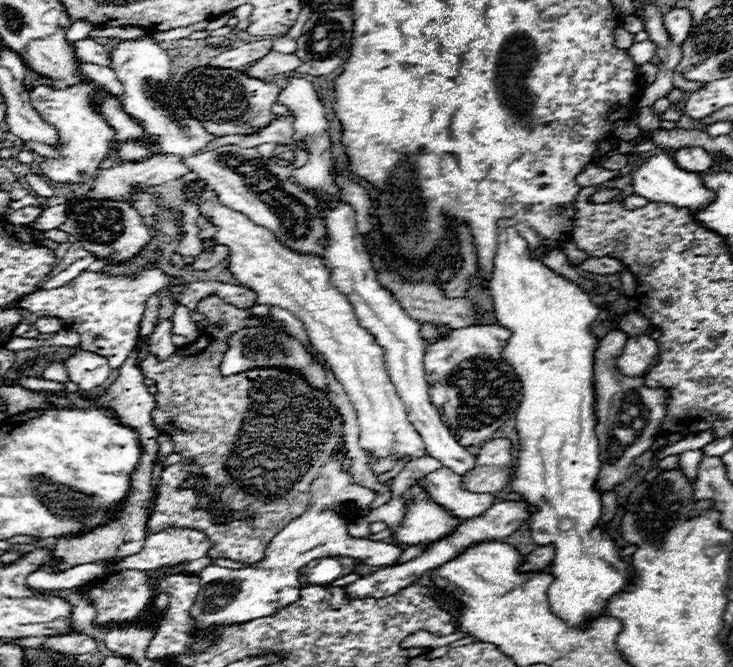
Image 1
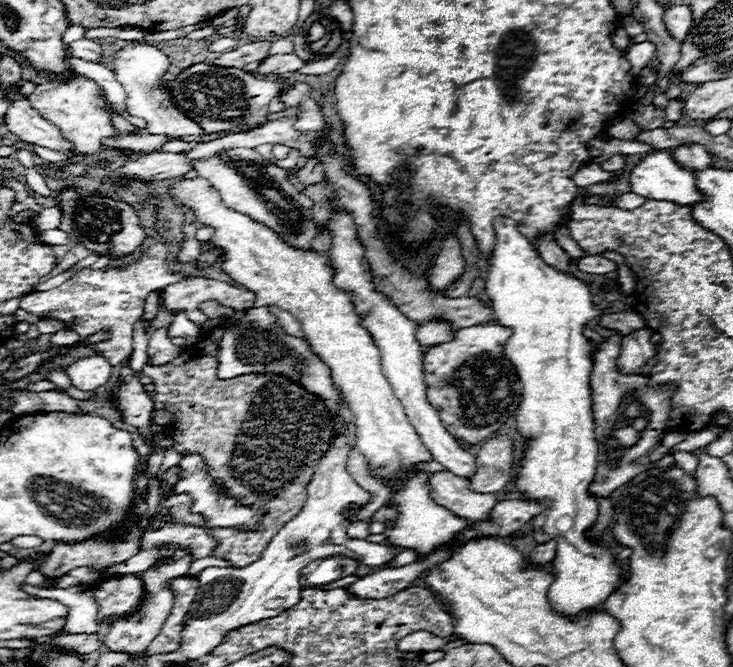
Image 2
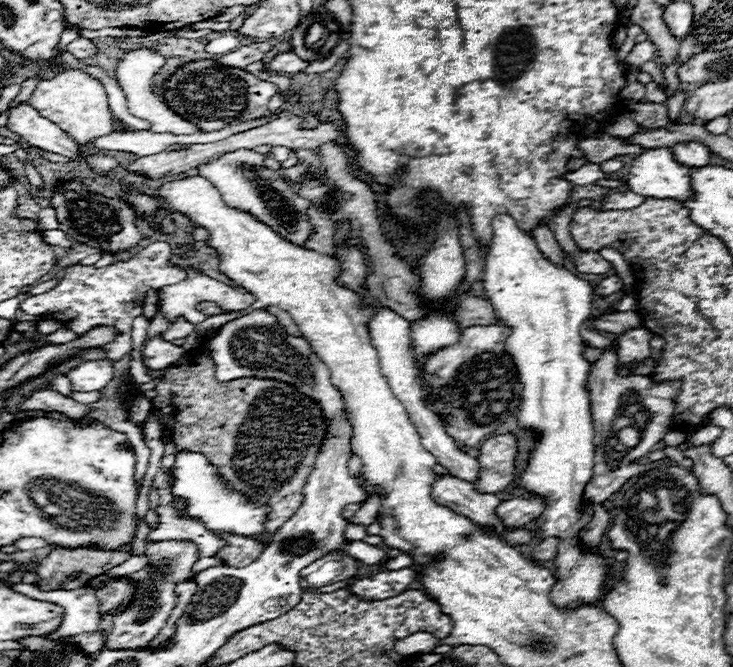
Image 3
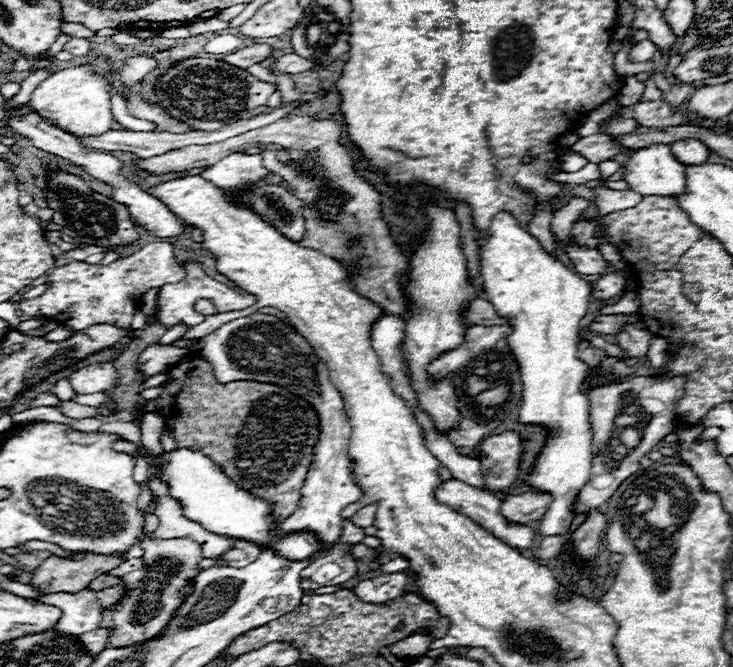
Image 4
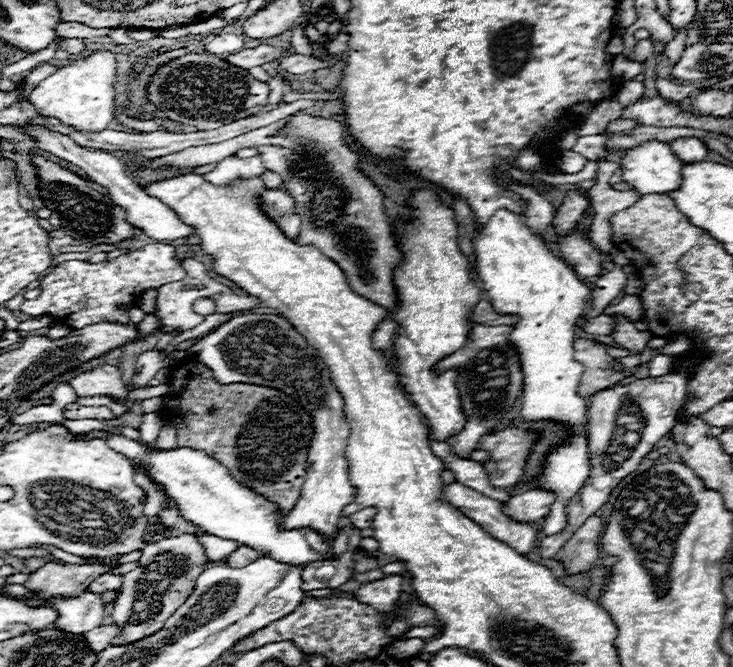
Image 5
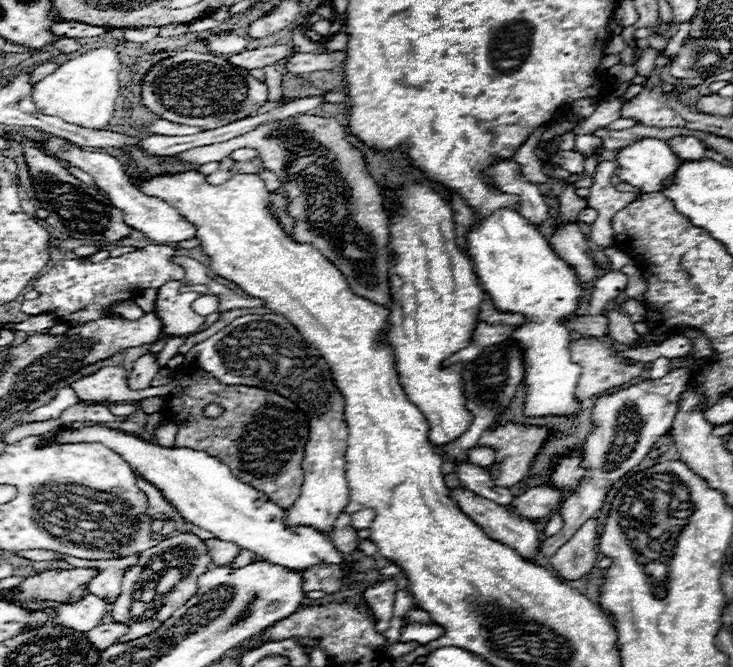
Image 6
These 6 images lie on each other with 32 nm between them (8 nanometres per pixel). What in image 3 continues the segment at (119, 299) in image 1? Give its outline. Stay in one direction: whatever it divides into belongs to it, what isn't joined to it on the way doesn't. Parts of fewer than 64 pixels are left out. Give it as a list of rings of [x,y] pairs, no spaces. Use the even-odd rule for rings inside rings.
[[[154,242],[128,262],[118,262],[106,268],[74,264],[60,270],[56,276],[60,276],[62,282],[50,290],[50,312],[30,312],[26,302],[22,304],[22,310],[32,316],[50,316],[62,320],[66,318],[66,328],[72,328],[78,334],[88,334],[98,326],[112,326],[118,336],[112,342],[104,344],[102,350],[114,364],[122,356],[132,352],[132,322],[136,316],[142,316],[146,292],[176,284],[186,278],[186,272],[170,266],[170,244]]]

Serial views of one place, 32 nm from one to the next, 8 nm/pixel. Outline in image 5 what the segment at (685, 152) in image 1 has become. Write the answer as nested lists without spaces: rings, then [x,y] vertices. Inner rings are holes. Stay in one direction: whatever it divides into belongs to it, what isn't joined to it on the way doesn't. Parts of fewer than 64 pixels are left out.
[[[678,138],[678,140],[670,142],[670,148],[676,154],[676,158],[682,160],[684,164],[702,162],[702,160],[706,160],[706,154],[708,154],[708,148],[696,138]]]

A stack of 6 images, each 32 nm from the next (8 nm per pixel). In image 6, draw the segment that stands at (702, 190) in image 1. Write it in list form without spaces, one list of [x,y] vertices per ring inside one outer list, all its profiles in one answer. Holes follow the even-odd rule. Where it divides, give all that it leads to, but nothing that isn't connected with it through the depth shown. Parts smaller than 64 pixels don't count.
[[[646,138],[618,150],[618,176],[640,188],[640,194],[662,192],[674,184],[680,160],[670,146],[658,138]]]

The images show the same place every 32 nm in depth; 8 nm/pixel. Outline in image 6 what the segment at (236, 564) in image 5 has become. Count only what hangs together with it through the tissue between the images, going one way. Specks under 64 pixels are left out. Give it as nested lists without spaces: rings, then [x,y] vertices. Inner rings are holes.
[[[240,550],[238,556],[232,560],[232,568],[242,568],[242,566],[248,566],[252,560],[256,560],[256,554],[250,552],[250,550]]]

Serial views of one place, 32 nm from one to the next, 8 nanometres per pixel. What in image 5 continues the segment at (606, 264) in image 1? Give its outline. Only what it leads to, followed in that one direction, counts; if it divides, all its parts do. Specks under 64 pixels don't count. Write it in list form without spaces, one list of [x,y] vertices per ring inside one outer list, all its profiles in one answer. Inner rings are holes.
[[[570,230],[564,238],[556,238],[556,248],[560,248],[562,258],[566,258],[566,262],[576,270],[580,278],[596,276],[602,272],[602,258],[598,250],[586,244],[584,238],[574,230]]]

